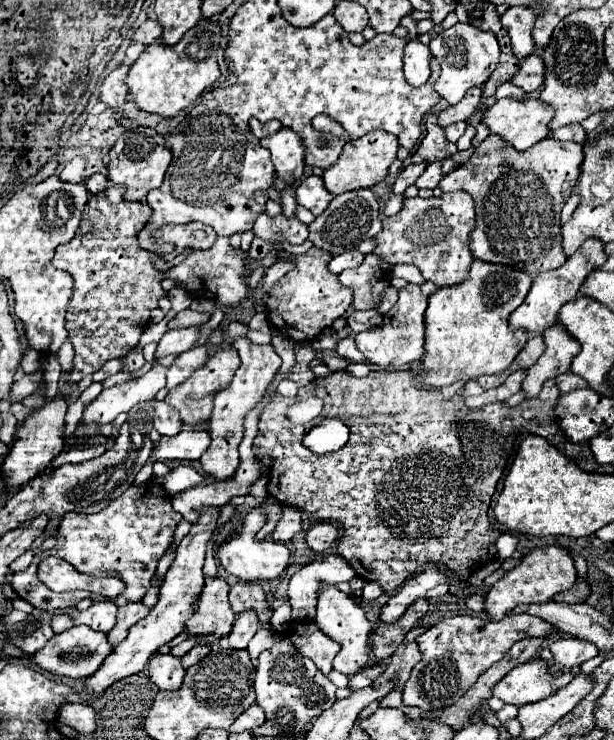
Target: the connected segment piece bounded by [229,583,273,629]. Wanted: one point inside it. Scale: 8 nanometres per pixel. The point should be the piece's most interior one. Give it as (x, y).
(242, 596)

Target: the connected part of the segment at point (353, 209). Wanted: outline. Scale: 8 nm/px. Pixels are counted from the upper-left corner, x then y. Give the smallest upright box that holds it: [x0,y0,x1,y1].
[309,189,381,255]

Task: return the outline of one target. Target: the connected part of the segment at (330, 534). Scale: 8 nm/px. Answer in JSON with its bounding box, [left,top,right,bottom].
[305,523,339,553]

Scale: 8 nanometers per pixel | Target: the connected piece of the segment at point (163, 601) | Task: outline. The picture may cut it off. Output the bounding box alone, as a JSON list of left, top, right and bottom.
[85,507,219,697]

